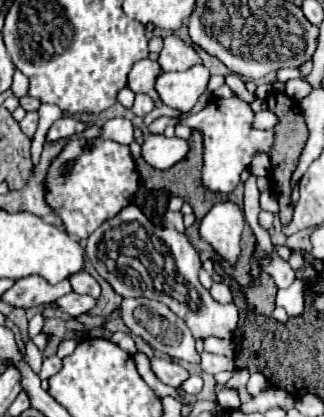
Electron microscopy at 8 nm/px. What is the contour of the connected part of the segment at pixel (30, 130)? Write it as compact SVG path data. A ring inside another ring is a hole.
M36 111L26 113L26 117L20 121L20 129L24 131L24 135L26 135L28 139L32 139L32 137L34 137L36 127L38 127L38 113L36 113Z

